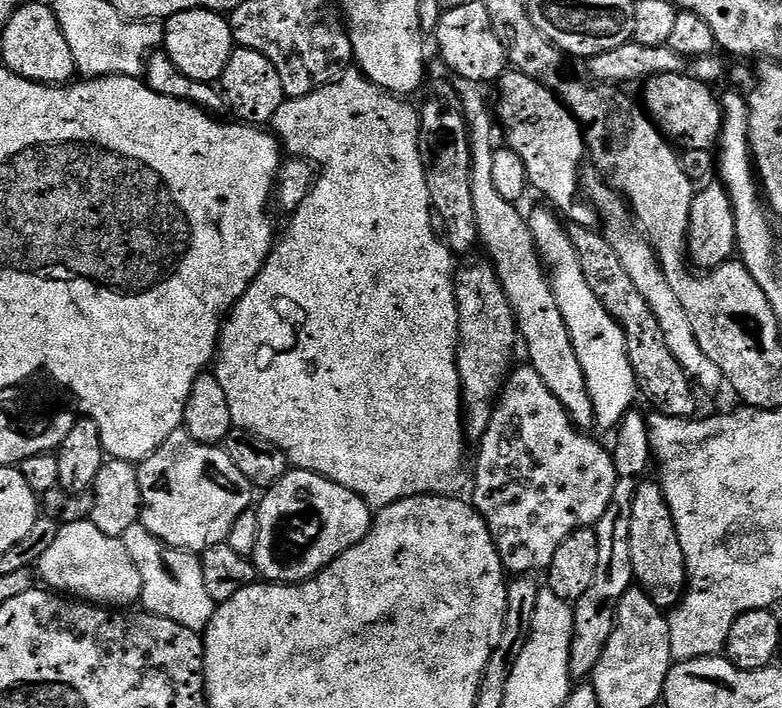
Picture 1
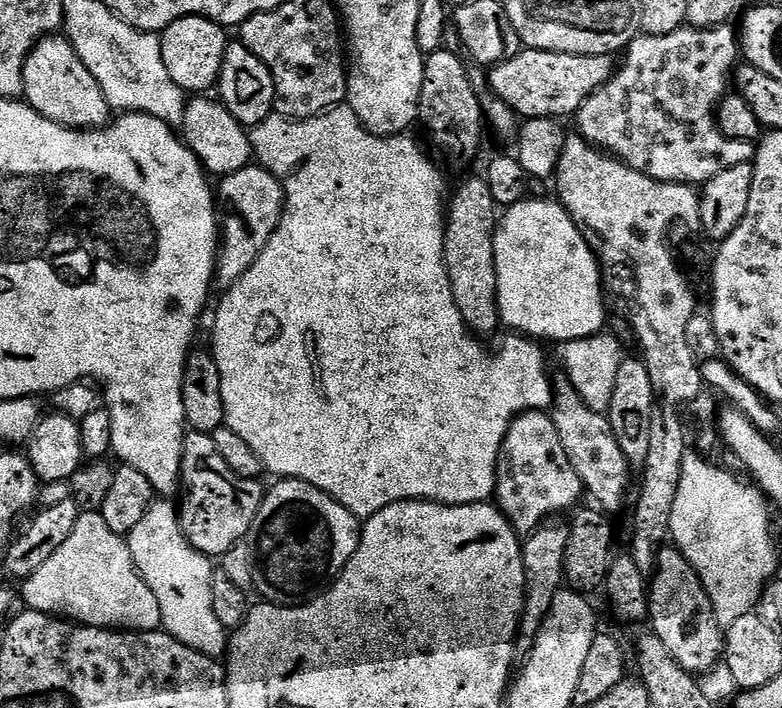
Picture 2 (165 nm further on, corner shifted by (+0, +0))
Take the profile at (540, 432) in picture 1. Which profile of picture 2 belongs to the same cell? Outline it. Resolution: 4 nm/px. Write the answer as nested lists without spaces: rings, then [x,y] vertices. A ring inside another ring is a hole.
[[[544,410],[521,412],[508,427],[508,437],[496,473],[495,499],[517,529],[535,530],[555,512],[575,509],[586,489],[574,470],[554,426],[551,415]]]

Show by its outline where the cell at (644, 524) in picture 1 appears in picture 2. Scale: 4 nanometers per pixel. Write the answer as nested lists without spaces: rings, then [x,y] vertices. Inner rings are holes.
[[[661,547],[656,553],[656,564],[650,576],[650,628],[662,638],[666,650],[670,650],[686,671],[702,674],[714,668],[721,659],[726,648],[726,632],[692,563],[679,548],[667,547]]]

